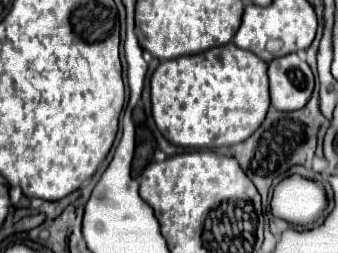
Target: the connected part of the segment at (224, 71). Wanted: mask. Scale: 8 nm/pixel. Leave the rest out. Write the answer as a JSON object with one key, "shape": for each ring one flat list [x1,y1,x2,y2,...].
{"shape":[[227,43,227,45,221,45,221,47,213,47,213,49,207,49,203,53,197,53,197,55,185,55,185,57,179,57,179,59,171,59,171,61,163,61,153,77,151,77,151,103,153,103,153,119,159,127,159,131,163,133,163,137,167,141,171,141,173,145,181,145,181,147,229,147,229,145,235,145,235,143,241,143,245,141,251,133,255,133,255,129,259,129,259,125,263,123,265,115,267,115,267,109,269,109,269,77,267,77,267,63,263,59,259,59,255,53,251,51,245,51,245,49,239,49,235,43]]}

